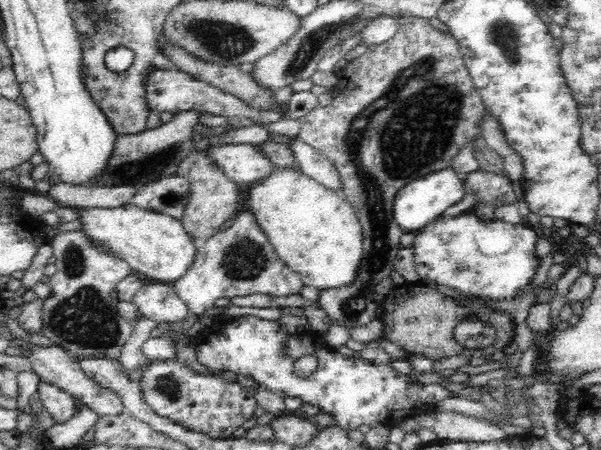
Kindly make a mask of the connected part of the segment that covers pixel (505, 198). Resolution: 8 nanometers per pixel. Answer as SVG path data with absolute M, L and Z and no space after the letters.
M475 171L465 177L469 183L469 191L477 191L483 201L489 201L493 207L505 203L517 203L517 195L513 191L513 183L507 175L491 173L491 171Z

